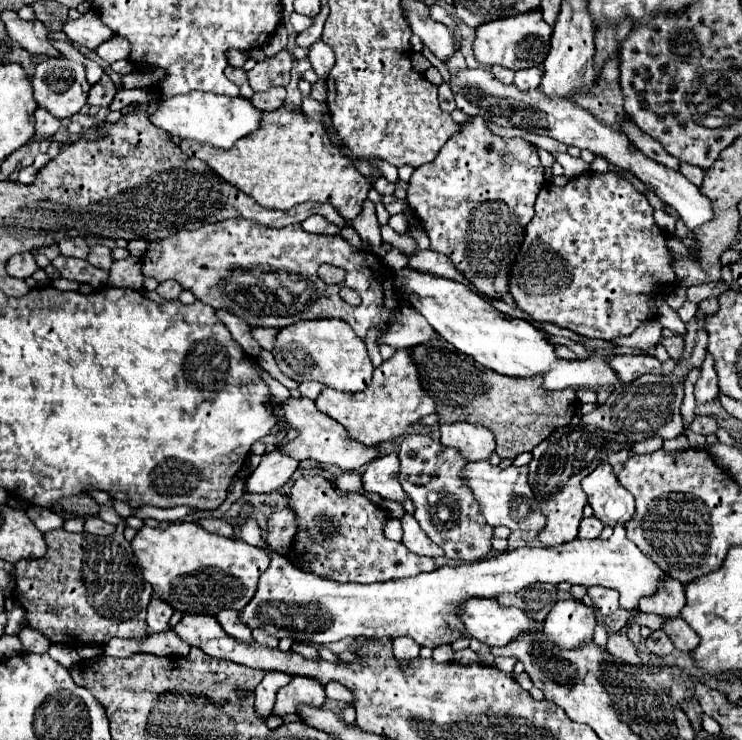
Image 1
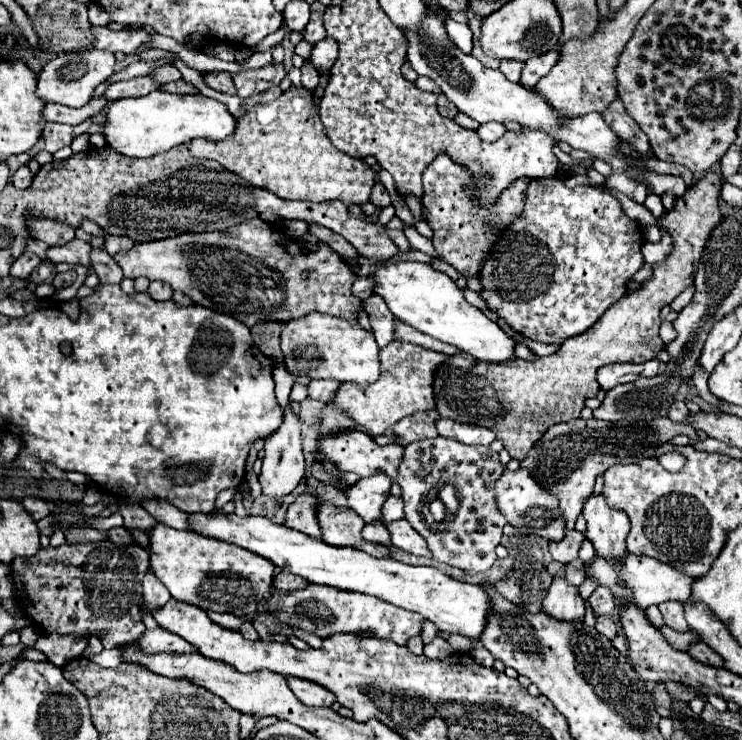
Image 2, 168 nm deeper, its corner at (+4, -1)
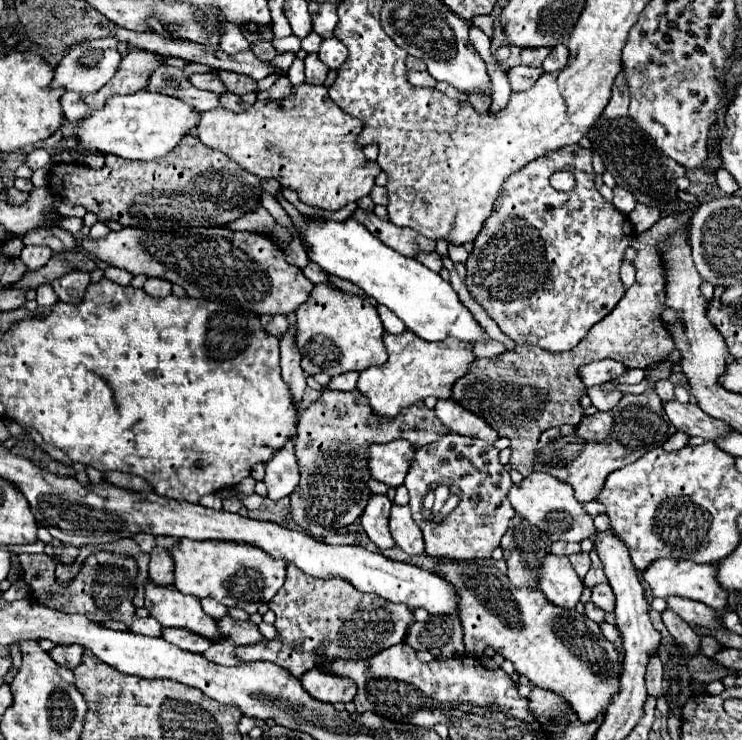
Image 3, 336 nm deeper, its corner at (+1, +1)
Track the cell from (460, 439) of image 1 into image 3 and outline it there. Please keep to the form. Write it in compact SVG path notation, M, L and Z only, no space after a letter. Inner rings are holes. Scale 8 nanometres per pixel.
M453 399L437 401L435 415L453 433L477 437L477 439L481 439L485 443L495 443L499 439L497 431L489 427L481 417L469 413L467 409L463 409L461 405L457 405Z

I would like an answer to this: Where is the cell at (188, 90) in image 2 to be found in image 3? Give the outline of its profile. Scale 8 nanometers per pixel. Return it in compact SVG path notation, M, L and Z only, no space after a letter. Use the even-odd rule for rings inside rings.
M223 93L221 95L221 107L229 109L229 111L245 111L247 107L251 107L255 103L255 93L247 93L247 95L235 95L235 93Z

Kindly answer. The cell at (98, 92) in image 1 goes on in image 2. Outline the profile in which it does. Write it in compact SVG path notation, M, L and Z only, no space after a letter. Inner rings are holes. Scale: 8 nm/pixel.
M144 75L144 77L134 77L128 81L112 83L108 87L108 91L104 93L104 97L108 101L116 101L122 97L142 97L142 95L148 95L150 91L156 91L156 89L160 89L160 83L156 83L150 75Z

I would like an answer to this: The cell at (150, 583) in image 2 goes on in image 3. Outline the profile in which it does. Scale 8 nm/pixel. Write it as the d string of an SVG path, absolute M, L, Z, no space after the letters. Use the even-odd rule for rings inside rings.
M155 547L151 551L149 579L155 585L173 585L173 561L169 561L167 549Z

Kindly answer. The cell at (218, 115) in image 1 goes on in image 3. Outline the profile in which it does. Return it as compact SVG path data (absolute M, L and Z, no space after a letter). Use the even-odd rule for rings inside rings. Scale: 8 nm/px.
M137 91L131 95L111 97L105 107L81 123L77 139L89 151L113 153L123 159L155 159L165 157L181 139L199 123L199 111L185 101L161 93Z

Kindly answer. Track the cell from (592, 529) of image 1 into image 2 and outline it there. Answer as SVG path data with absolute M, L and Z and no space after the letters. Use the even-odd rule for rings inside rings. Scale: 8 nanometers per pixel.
M568 531L568 533L566 533L566 537L564 537L564 541L560 541L560 543L556 543L556 545L552 545L552 547L554 547L554 553L552 553L554 561L570 563L572 559L576 559L576 557L578 557L578 549L580 549L580 545L582 545L582 541L584 541L584 535L582 535L582 533L578 533L578 531ZM558 549L562 549L562 551L564 551L564 555L562 555L562 553L558 553Z

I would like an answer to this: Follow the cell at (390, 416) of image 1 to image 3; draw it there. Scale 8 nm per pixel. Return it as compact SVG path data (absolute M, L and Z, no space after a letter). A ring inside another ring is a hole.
M409 329L399 335L385 333L383 343L389 355L385 365L377 369L365 369L365 373L361 373L357 381L357 391L361 391L369 399L369 405L379 419L393 419L401 413L401 409L425 401L425 397L449 399L449 389L453 387L453 381L457 381L457 377L463 377L471 361L475 359L475 355L471 353L473 343L429 343L421 341L421 337L417 337L415 333L409 333Z

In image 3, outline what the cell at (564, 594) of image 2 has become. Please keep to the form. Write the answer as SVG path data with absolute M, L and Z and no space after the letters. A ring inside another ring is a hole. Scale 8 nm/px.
M549 553L543 561L539 589L545 593L545 597L553 605L565 607L565 609L575 609L575 605L581 599L583 581L577 577L577 573L569 565L567 557L557 557L557 555Z

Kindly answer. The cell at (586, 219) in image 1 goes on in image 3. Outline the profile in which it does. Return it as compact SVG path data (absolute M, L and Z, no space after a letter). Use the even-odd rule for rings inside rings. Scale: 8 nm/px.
M569 145L549 157L541 157L525 165L521 173L513 173L513 177L505 181L505 189L501 191L501 197L497 197L497 205L483 223L483 229L475 239L475 247L465 263L465 285L471 297L515 343L539 345L547 351L569 351L585 337L591 325L613 311L625 293L619 279L619 267L631 239L635 237L635 229L625 217L627 215L623 215L613 203L605 201L595 187L591 149ZM555 171L573 173L573 177L577 177L577 187L567 193L553 189L549 185L549 177Z

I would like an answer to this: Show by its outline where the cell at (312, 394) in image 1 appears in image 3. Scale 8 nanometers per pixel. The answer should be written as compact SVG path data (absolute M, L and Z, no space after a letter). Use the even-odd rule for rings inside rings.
M343 373L341 377L331 377L331 381L323 387L329 391L353 391L359 373Z

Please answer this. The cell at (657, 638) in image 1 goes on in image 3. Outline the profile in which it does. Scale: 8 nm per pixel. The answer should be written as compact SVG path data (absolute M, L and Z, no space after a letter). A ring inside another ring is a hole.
M703 635L703 637L701 637L701 653L703 653L703 655L713 657L713 653L717 653L717 651L721 651L721 649L723 649L723 645L721 645L715 637L711 637L711 635Z

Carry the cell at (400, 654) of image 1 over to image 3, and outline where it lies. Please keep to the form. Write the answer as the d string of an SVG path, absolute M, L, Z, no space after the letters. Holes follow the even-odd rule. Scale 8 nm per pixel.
M457 615L429 617L425 623L411 623L405 643L415 651L431 651L435 657L459 657L465 653L463 629Z

